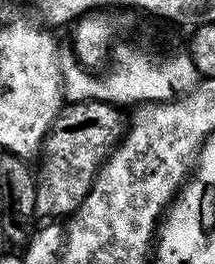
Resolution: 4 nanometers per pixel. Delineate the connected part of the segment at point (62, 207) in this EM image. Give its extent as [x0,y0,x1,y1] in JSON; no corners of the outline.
[36,102,123,218]

